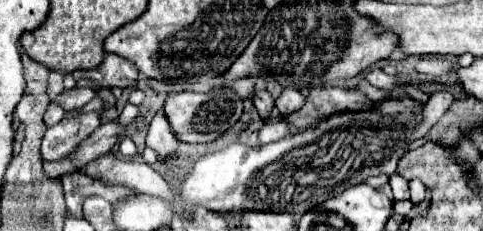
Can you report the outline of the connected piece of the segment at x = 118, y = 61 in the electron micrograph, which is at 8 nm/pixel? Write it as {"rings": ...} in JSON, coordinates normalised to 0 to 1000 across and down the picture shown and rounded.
{"rings":[[[222,229],[209,264],[209,290],[172,307],[172,333],[188,342],[201,377],[263,377],[280,342],[288,342],[288,307],[275,299],[275,273],[267,273],[255,247],[242,247],[234,229]]]}

